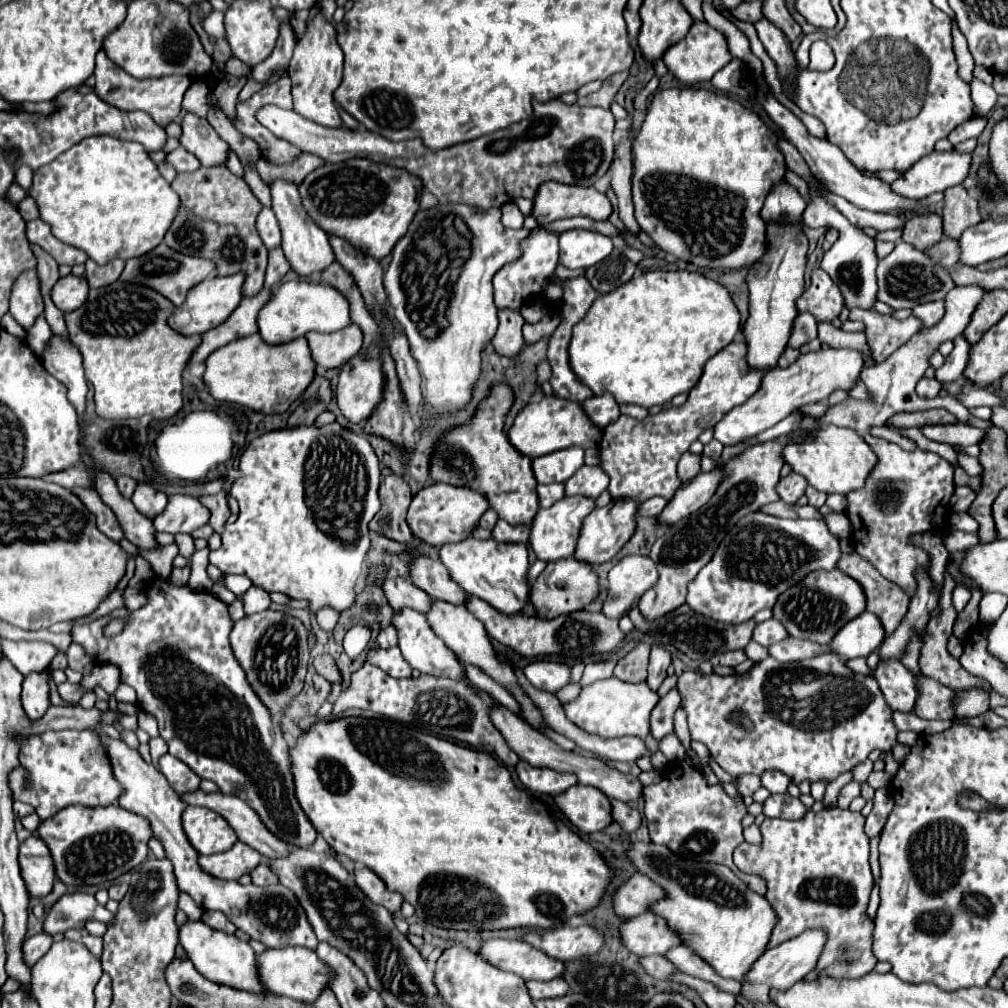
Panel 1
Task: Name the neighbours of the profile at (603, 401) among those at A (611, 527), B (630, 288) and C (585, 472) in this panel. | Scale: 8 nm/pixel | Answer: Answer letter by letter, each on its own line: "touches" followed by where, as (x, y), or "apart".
A: apart
B: touches (610, 394)
C: apart

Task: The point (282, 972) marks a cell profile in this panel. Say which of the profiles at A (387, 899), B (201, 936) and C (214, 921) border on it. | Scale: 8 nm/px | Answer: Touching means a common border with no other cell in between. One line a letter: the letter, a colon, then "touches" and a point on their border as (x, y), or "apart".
A: apart
B: touches (258, 977)
C: apart

